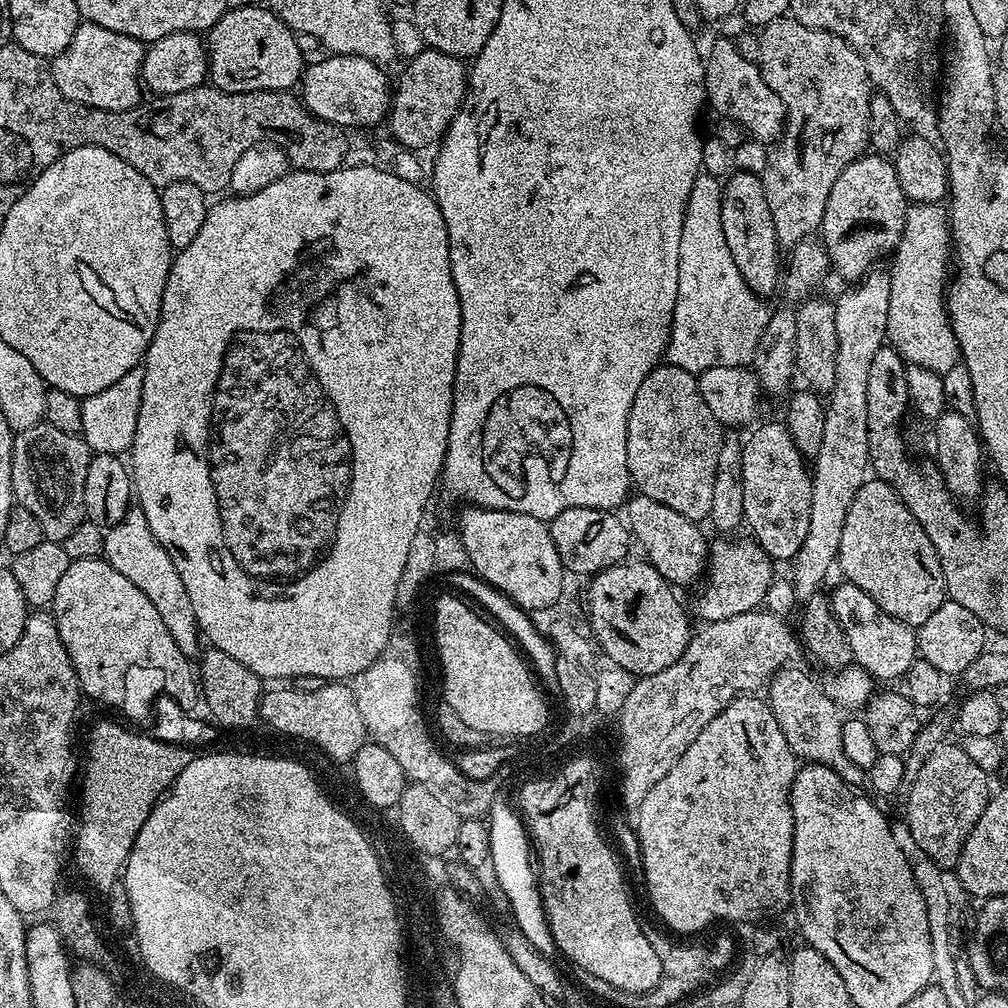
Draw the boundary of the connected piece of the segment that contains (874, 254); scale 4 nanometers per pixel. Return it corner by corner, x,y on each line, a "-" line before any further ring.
865,154
850,162
850,166
838,174
838,182
830,186
826,214
820,223
819,235
831,267
837,268
848,282
856,282
875,265
872,264
875,260
882,259
887,252
888,255
895,253
909,205
898,183
895,163
889,157

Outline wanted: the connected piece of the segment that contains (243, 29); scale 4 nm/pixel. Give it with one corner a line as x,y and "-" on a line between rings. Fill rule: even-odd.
228,8
206,33
211,87
223,92
286,92
299,85
306,67
297,33
271,8

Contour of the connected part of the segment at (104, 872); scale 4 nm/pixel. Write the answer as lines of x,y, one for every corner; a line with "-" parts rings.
101,719
97,723
96,734
92,741
92,766
88,772
87,807
85,809
83,837
80,840
80,864
84,872
95,880
101,888
112,883
112,877
120,866
125,854
130,854
134,842
138,838
138,830
150,818
153,808
160,803
162,794
167,793
176,783
178,774
186,770
192,761
193,753
183,744
167,744
152,734
143,736
140,732
131,732
120,724
111,724

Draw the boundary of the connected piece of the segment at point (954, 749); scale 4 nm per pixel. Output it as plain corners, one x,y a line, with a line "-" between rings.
945,742
936,752
930,754
922,770
918,771
918,776
907,785
908,805
905,806
904,812
908,815
908,832
912,835
913,842
925,852
923,855
941,870
955,869
960,861
966,838
970,838
974,826
978,826
978,818
982,818
988,805
988,780
989,773
984,772
982,766
978,766
978,762
970,758
970,754
966,754
963,746

